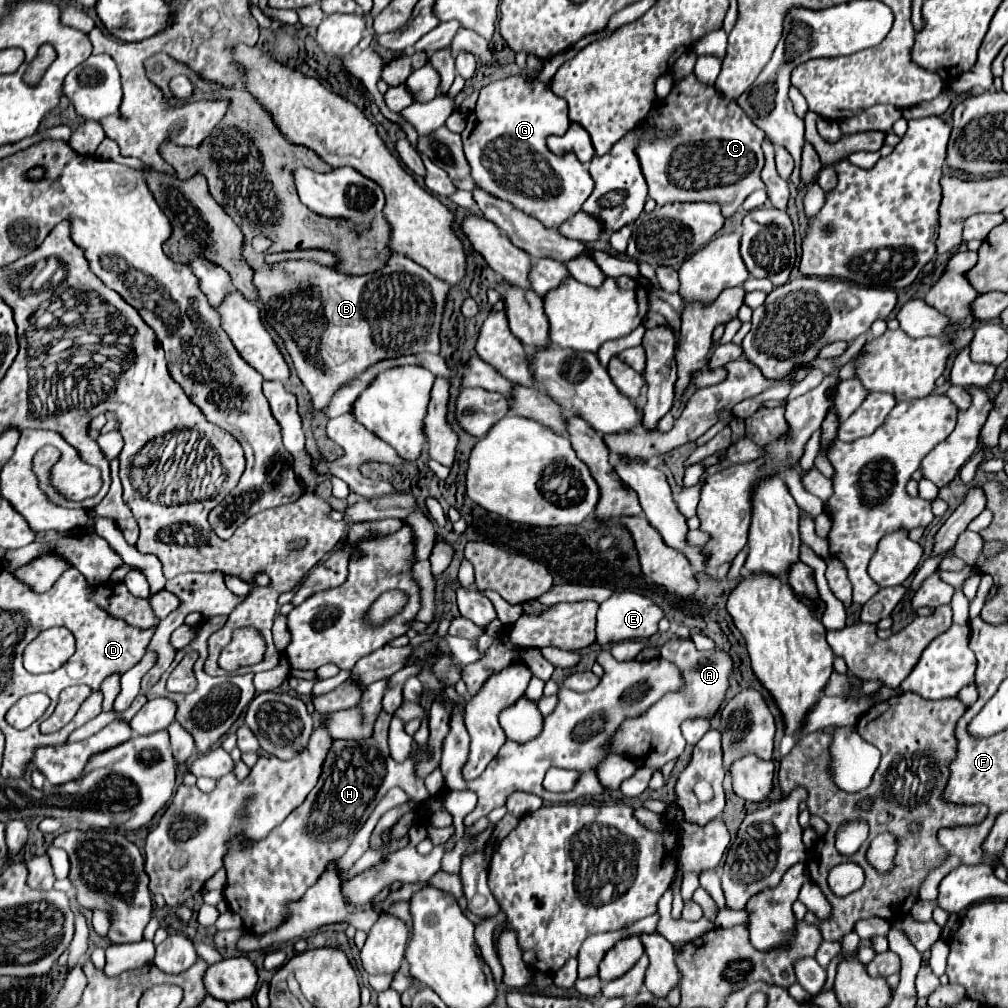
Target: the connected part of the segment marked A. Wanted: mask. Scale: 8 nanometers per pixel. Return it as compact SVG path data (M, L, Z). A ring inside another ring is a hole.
M670 637L660 647L660 657L668 659L682 671L684 685L678 691L666 693L658 703L654 703L654 707L650 707L642 715L634 719L624 719L618 733L614 733L606 743L610 755L626 757L638 769L640 767L662 769L668 761L678 759L686 747L680 725L686 719L712 719L726 699L726 693L730 689L730 677L734 673L734 659L726 651L722 649L698 651L692 639Z

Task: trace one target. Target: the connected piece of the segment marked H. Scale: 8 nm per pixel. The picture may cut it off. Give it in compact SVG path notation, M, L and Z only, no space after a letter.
M382 711L376 719L374 735L370 739L364 739L364 741L336 739L332 749L328 751L328 757L324 761L322 775L320 775L316 787L310 791L310 795L306 797L306 801L300 807L296 807L278 827L274 827L274 831L270 831L270 835L266 839L254 841L254 845L250 849L240 849L240 841L244 837L238 837L232 843L228 855L224 857L224 867L228 871L224 897L230 905L230 909L242 917L246 931L266 933L266 931L274 929L282 921L286 903L300 899L306 893L306 889L310 887L310 883L314 885L318 881L326 863L336 861L346 853L354 833L364 825L364 821L368 819L368 815L378 805L378 801L386 795L388 789L400 787L412 797L422 795L424 783L420 779L416 779L412 761L398 763L390 757L390 749L388 749L390 719L392 719L392 715Z

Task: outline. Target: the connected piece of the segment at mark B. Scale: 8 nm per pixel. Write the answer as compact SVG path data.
M392 253L386 267L374 275L342 275L334 267L314 261L280 261L256 269L254 285L258 289L258 301L266 313L266 321L282 337L284 347L294 361L294 369L308 389L316 411L330 401L332 393L340 385L360 375L378 359L440 351L438 329L450 285L408 257Z

